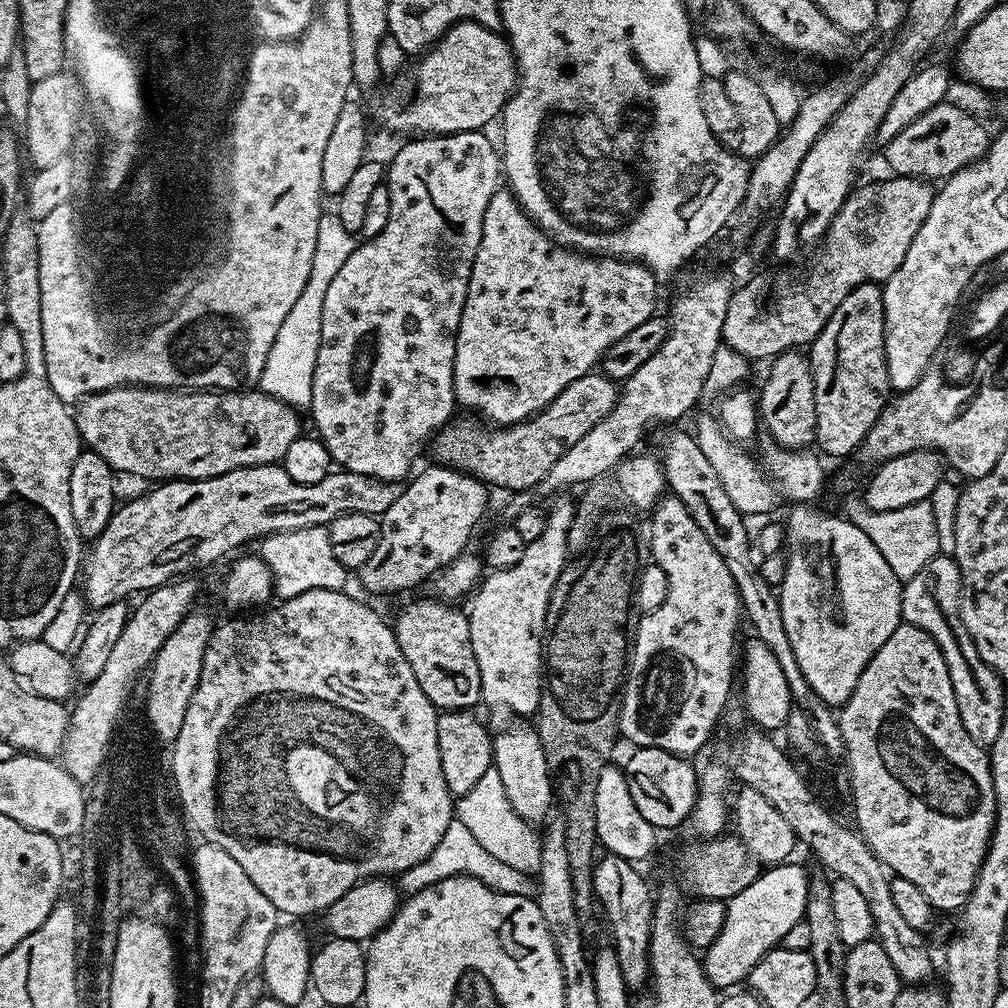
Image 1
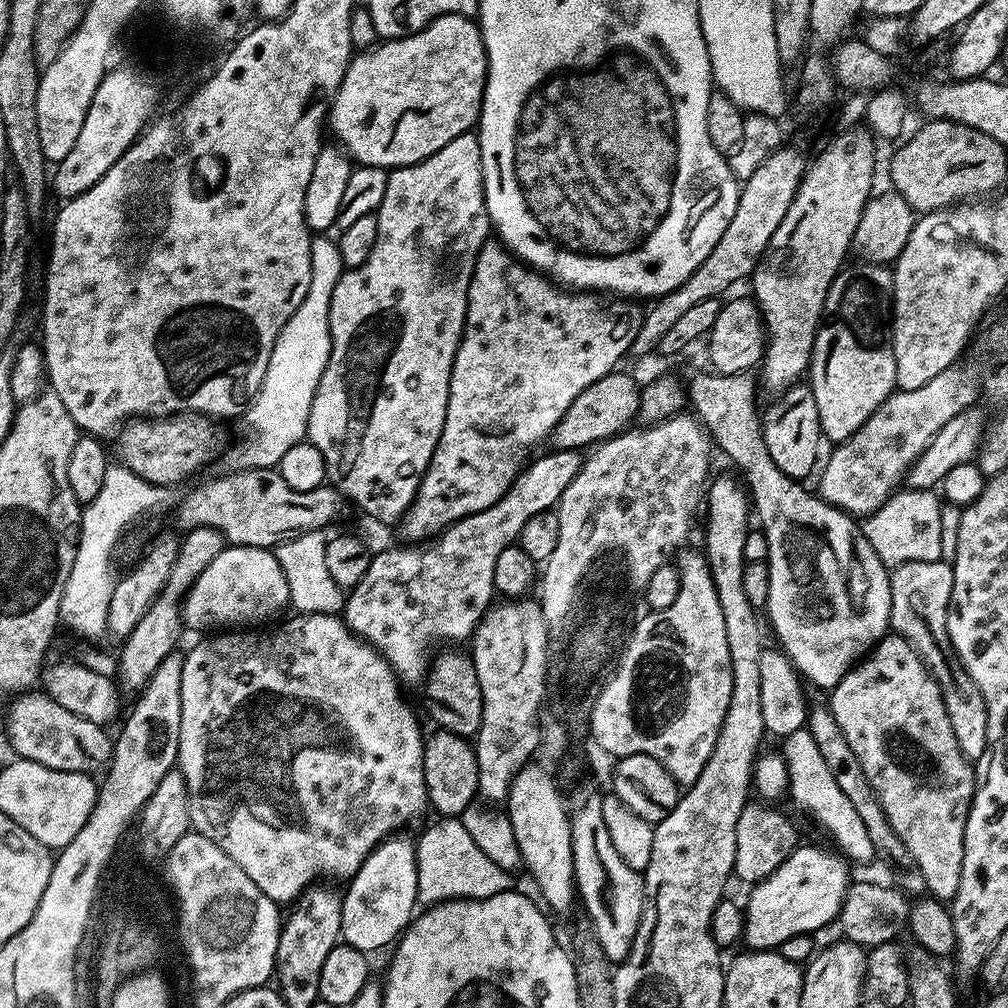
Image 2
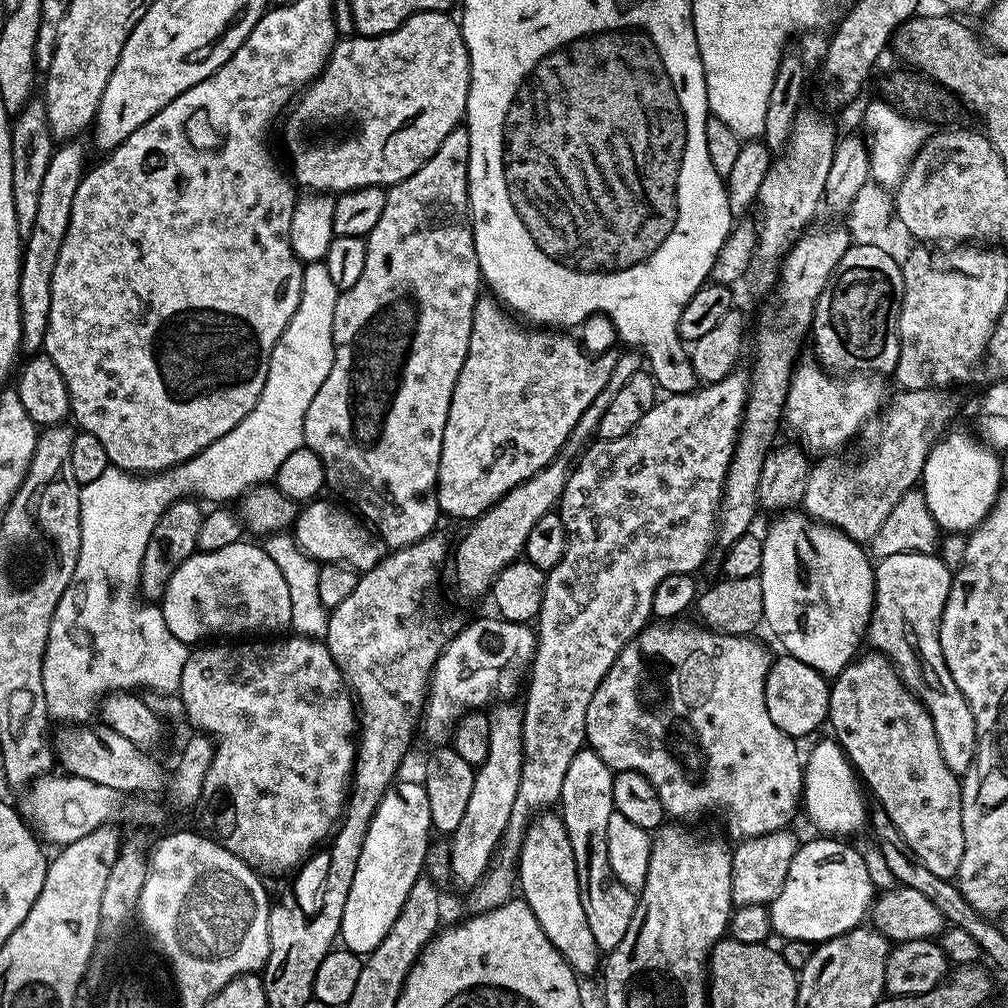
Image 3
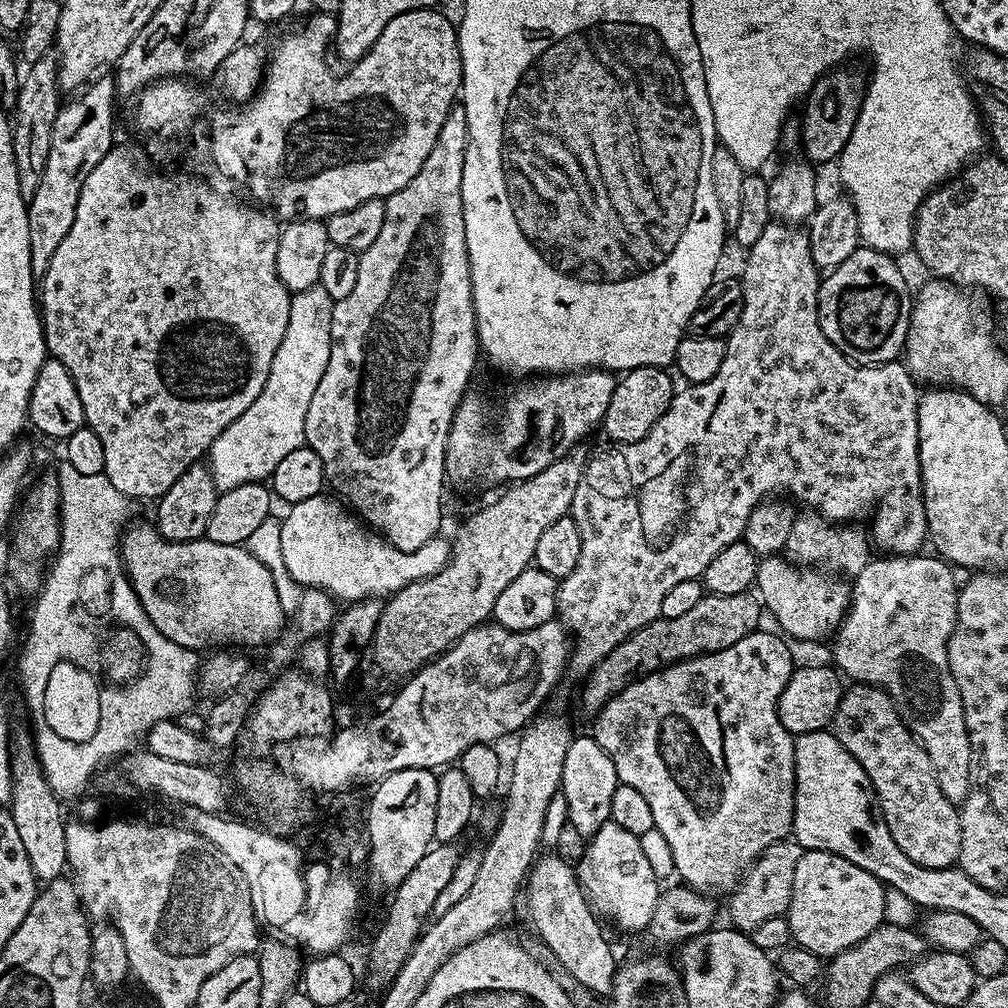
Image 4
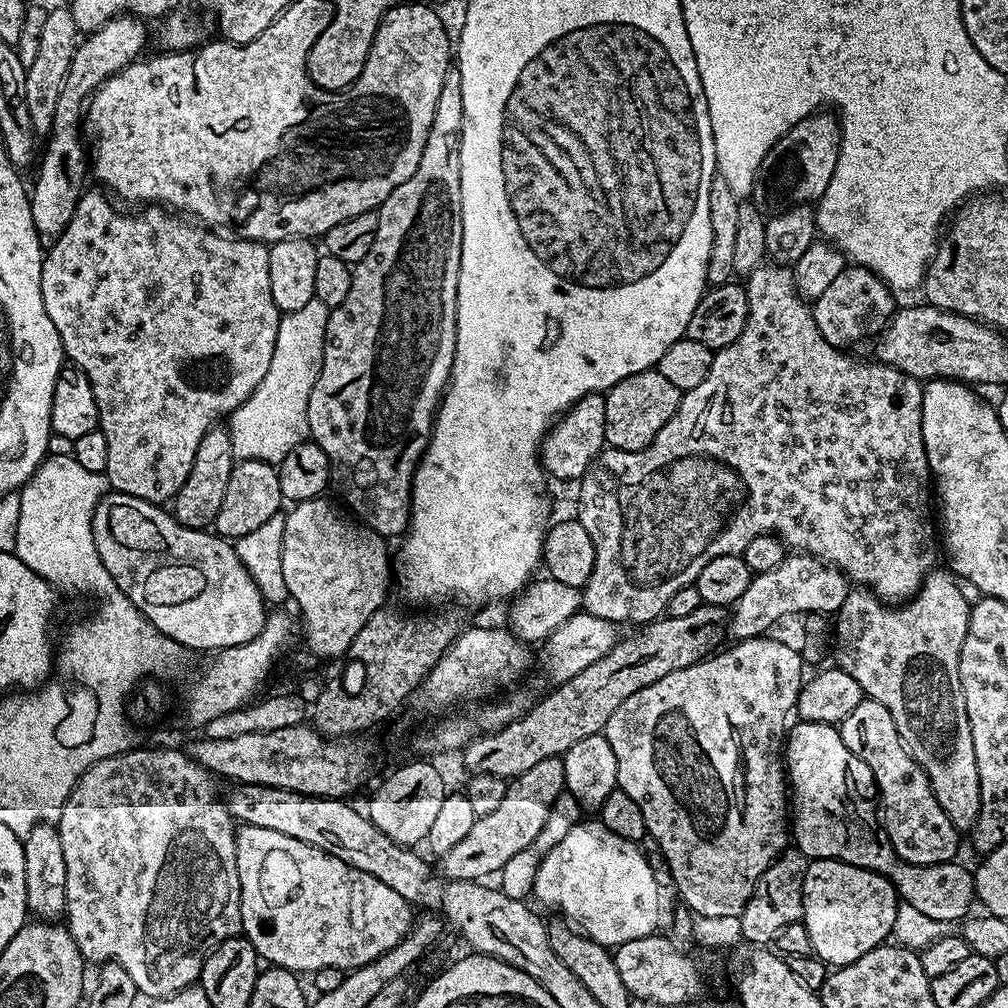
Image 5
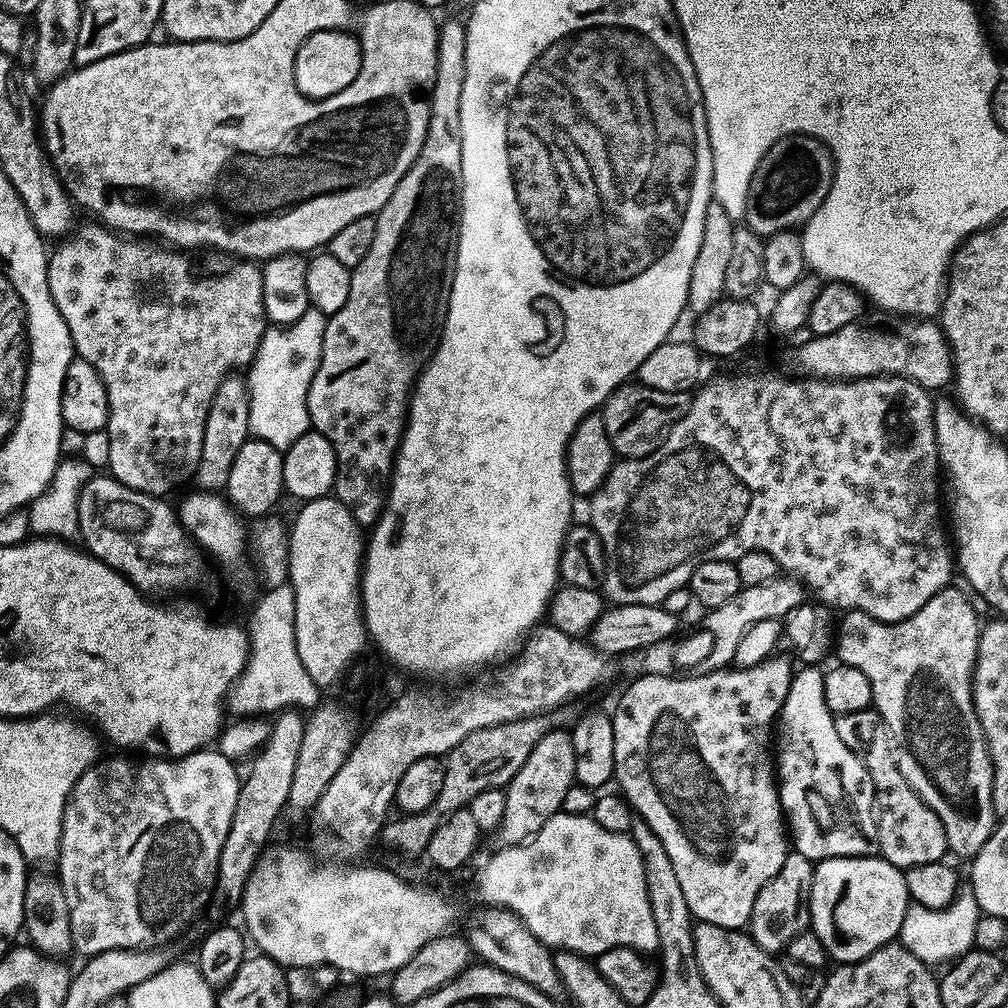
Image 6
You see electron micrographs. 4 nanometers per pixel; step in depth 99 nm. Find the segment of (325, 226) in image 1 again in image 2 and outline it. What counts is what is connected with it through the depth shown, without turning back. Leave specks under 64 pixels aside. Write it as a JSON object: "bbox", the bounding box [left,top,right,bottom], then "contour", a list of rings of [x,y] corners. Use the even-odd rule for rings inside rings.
{"bbox":[223,234,346,472],"contour":[[[324,234],[312,236],[310,290],[306,290],[302,306],[290,314],[274,342],[274,350],[270,350],[270,362],[266,366],[262,386],[242,416],[242,420],[248,423],[248,433],[228,453],[223,453],[225,469],[241,472],[247,468],[276,468],[282,454],[308,435],[310,406],[332,349],[328,317],[330,298],[334,294],[334,286],[338,286],[338,278],[346,271],[339,243],[328,238]]]}

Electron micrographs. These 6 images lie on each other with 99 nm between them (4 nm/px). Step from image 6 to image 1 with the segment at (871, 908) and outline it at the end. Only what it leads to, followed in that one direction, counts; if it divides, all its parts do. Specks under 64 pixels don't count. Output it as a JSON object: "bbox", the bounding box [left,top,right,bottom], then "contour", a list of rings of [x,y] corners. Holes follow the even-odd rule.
{"bbox":[702,863,809,989],"contour":[[[792,863],[777,864],[761,871],[753,884],[727,901],[722,934],[718,934],[718,938],[702,956],[704,973],[713,988],[731,989],[736,986],[731,984],[736,984],[739,980],[740,983],[747,981],[757,962],[777,947],[796,923],[803,921],[808,901],[809,873]]]}

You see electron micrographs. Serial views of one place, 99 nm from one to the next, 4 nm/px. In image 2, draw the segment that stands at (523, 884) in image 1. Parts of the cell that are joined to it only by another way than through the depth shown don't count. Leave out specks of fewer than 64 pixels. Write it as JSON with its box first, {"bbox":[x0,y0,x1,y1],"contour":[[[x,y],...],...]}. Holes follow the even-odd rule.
{"bbox":[416,817,511,906],"contour":[[[441,817],[430,825],[420,838],[417,837],[416,866],[417,866],[417,901],[426,906],[443,903],[452,899],[475,899],[481,900],[486,897],[493,897],[494,894],[504,893],[511,889],[511,873],[496,862],[487,858],[482,850],[466,830],[463,821],[459,817]]]}

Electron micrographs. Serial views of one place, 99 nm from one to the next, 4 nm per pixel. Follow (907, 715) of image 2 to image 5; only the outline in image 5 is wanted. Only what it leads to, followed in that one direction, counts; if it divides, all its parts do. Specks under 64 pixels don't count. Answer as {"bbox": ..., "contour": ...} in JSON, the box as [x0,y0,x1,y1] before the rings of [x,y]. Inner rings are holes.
{"bbox":[838,698,961,864],"contour":[[[865,698],[850,710],[850,714],[838,726],[842,742],[858,758],[870,766],[876,779],[878,804],[882,809],[882,823],[888,831],[890,842],[894,846],[896,855],[907,864],[947,864],[957,859],[956,851],[960,848],[961,833],[957,832],[950,818],[946,818],[946,810],[938,806],[938,798],[934,798],[934,790],[920,768],[920,764],[908,752],[904,739],[898,734],[898,726],[894,726],[894,718],[890,718],[890,710],[882,706],[882,702]]]}

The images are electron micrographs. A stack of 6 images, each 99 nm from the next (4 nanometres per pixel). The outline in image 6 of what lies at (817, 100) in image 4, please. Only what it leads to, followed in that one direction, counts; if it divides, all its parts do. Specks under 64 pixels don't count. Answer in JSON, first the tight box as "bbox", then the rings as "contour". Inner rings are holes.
{"bbox":[743,136,836,238],"contour":[[[812,136],[782,137],[778,142],[774,142],[774,146],[770,146],[770,150],[766,150],[762,162],[756,167],[748,187],[743,223],[761,238],[799,229],[807,224],[810,217],[817,215],[825,207],[835,169],[836,166],[832,163],[832,151],[821,140],[816,140]]]}

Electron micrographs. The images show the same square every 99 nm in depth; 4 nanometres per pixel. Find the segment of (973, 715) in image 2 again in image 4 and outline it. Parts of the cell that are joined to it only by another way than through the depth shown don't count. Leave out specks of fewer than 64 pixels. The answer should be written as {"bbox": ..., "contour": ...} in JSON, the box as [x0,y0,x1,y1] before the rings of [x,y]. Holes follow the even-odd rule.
{"bbox":[834,554,973,806],"contour":[[[888,554],[883,557],[884,564],[879,564],[878,559],[872,558],[866,568],[854,577],[850,584],[850,605],[848,611],[845,613],[844,620],[841,622],[840,627],[837,628],[834,633],[834,641],[836,640],[836,661],[834,661],[834,664],[849,681],[858,684],[870,684],[874,688],[883,688],[884,691],[887,692],[889,698],[896,703],[898,714],[904,719],[912,735],[920,741],[920,745],[926,750],[926,754],[930,758],[930,762],[936,771],[938,786],[942,786],[942,794],[946,794],[946,798],[950,798],[952,804],[960,806],[963,805],[964,800],[968,797],[968,792],[972,789],[973,763],[972,743],[968,737],[966,718],[962,710],[962,694],[958,694],[958,686],[954,682],[952,671],[948,665],[948,640],[952,636],[952,631],[956,625],[956,597],[958,595],[958,589],[954,586],[952,565],[939,555],[924,555],[925,554],[893,556]]]}

